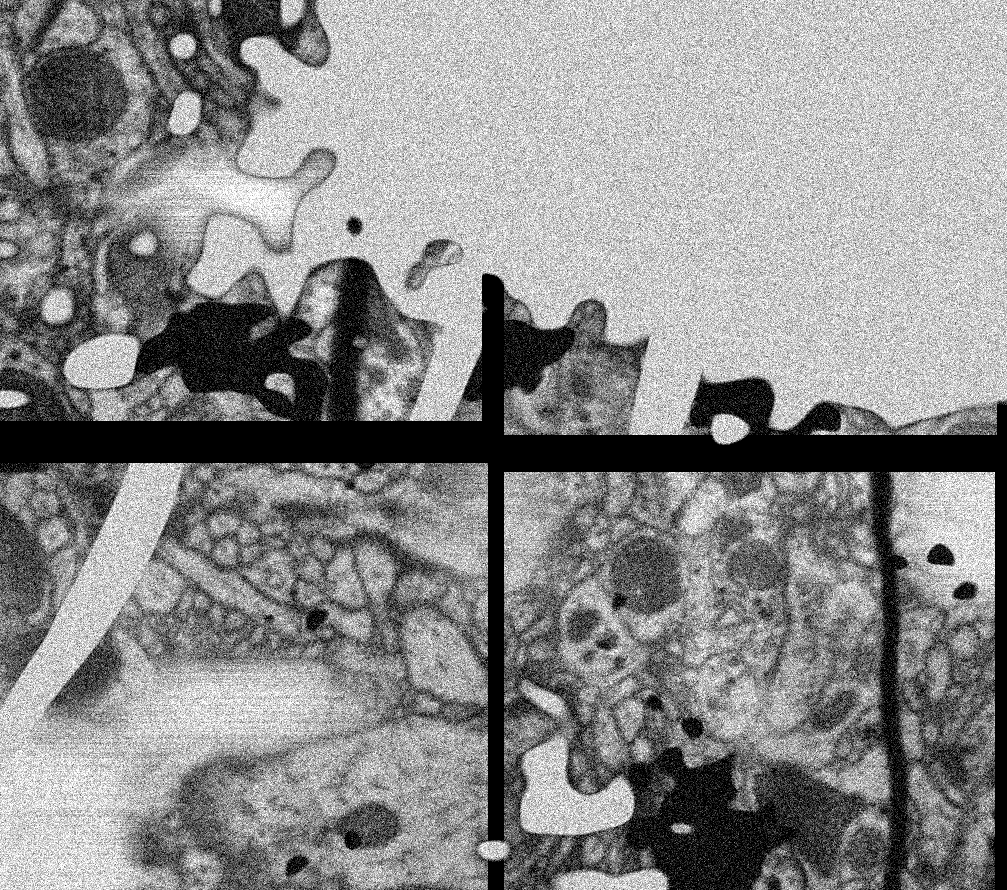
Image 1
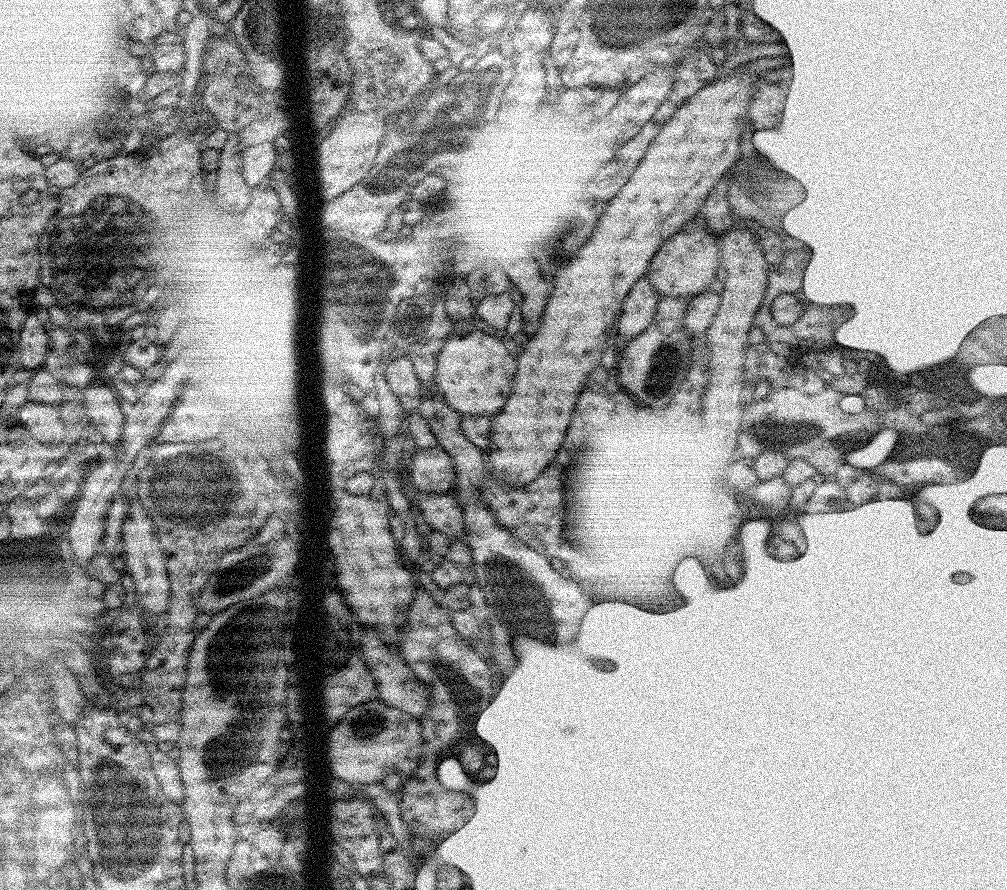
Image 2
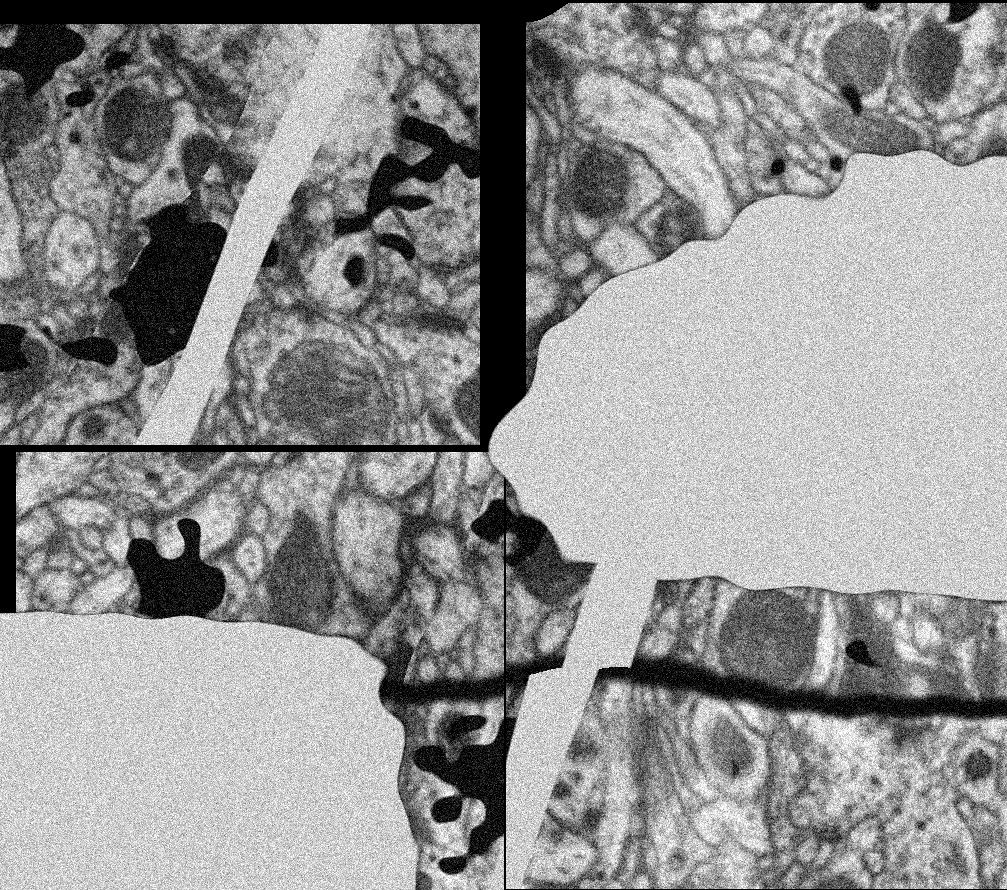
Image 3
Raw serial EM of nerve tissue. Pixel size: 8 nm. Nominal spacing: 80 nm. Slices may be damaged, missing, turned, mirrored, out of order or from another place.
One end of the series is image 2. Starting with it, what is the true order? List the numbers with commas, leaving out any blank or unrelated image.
2, 1, 3

